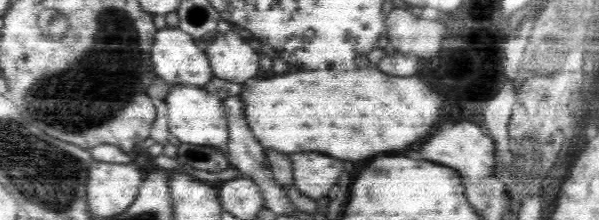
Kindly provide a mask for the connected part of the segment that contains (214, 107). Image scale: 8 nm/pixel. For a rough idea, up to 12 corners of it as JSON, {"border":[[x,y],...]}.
{"border":[[171,86],[168,129],[182,144],[225,149],[222,99]]}

